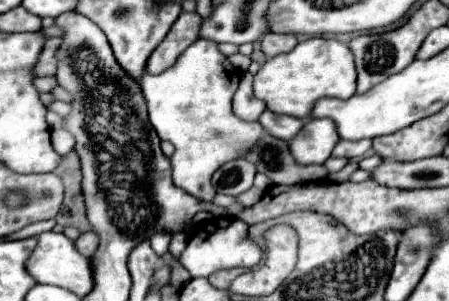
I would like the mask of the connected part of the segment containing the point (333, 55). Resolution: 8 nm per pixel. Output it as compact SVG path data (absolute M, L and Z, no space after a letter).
M308 38L300 42L292 52L268 58L260 72L254 76L254 94L256 98L266 102L268 110L302 120L308 120L316 100L324 96L346 100L354 96L354 92L356 68L352 50L338 40L326 38Z

